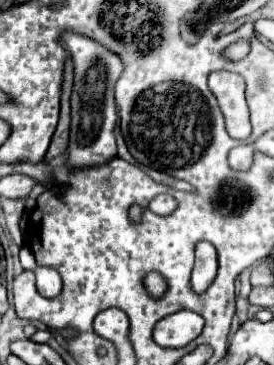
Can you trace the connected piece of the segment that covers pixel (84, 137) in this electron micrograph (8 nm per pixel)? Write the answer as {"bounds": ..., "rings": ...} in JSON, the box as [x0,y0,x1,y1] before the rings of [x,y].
{"bounds":[63,32,123,168],"rings":[[[67,32],[67,36],[63,36],[63,42],[75,62],[75,86],[71,96],[73,122],[71,122],[71,138],[69,138],[69,164],[77,168],[105,164],[117,154],[115,136],[113,136],[113,128],[117,122],[117,106],[115,106],[113,90],[123,70],[123,62],[113,52],[107,52],[107,48],[95,44],[93,40],[87,40],[85,36]]]}

